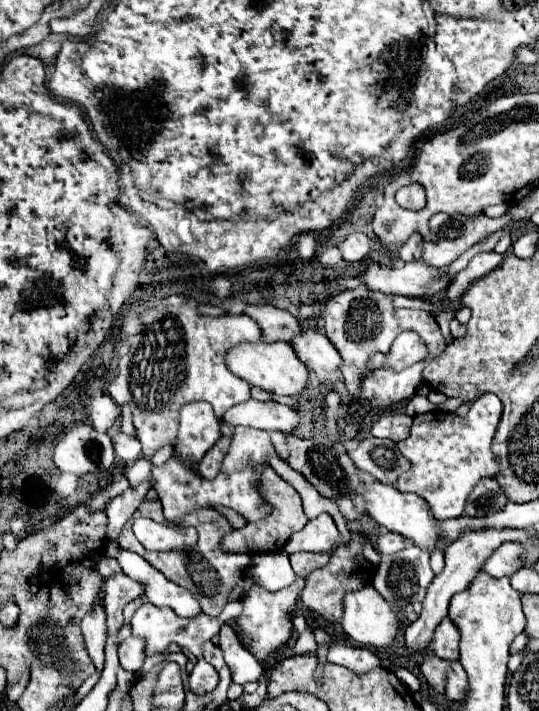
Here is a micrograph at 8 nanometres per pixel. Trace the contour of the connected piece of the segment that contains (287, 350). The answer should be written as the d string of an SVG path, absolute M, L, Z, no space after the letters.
M241 342L225 352L225 364L235 376L243 378L251 386L257 386L257 388L273 392L273 394L285 394L285 396L299 394L305 388L305 382L309 376L307 368L297 358L297 354L289 342L273 342L273 344Z

